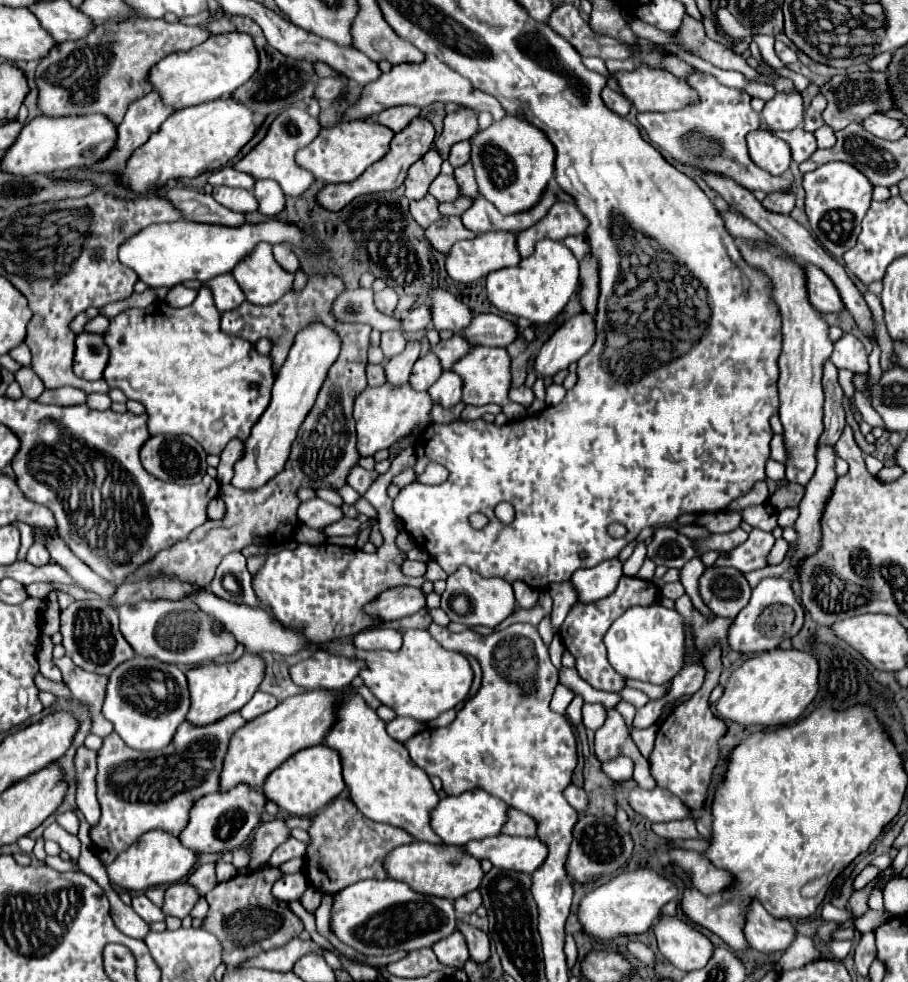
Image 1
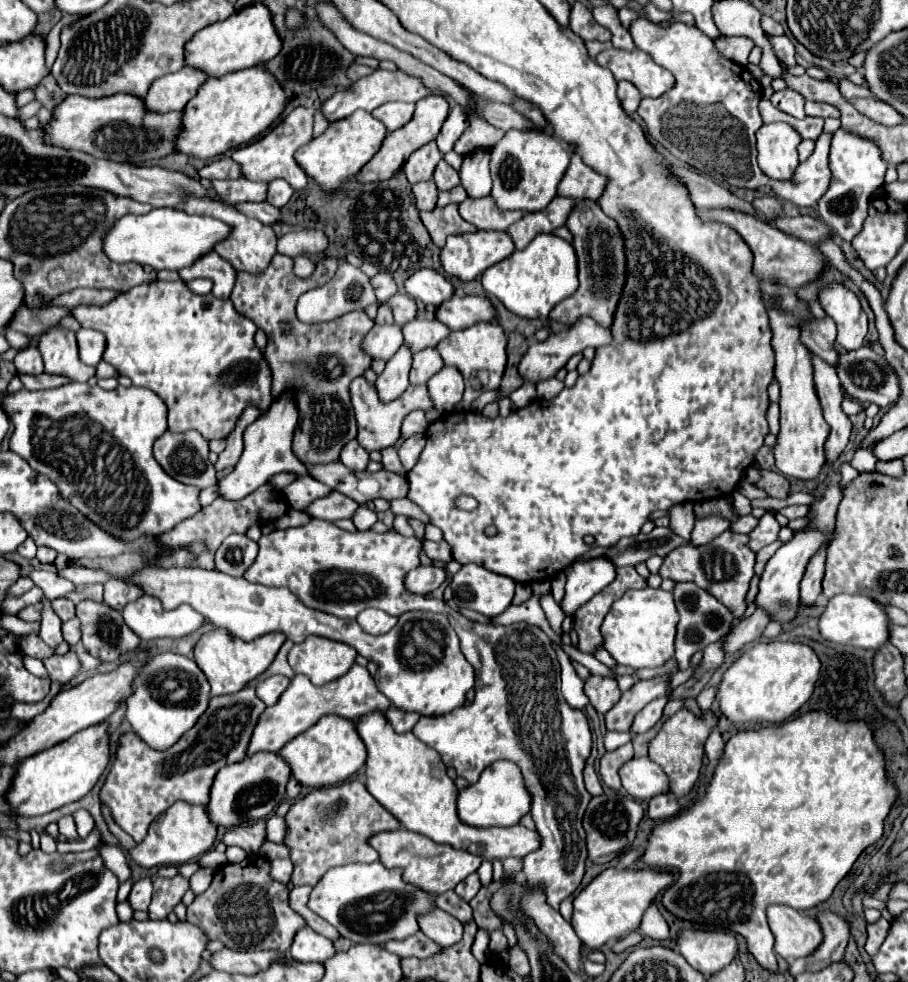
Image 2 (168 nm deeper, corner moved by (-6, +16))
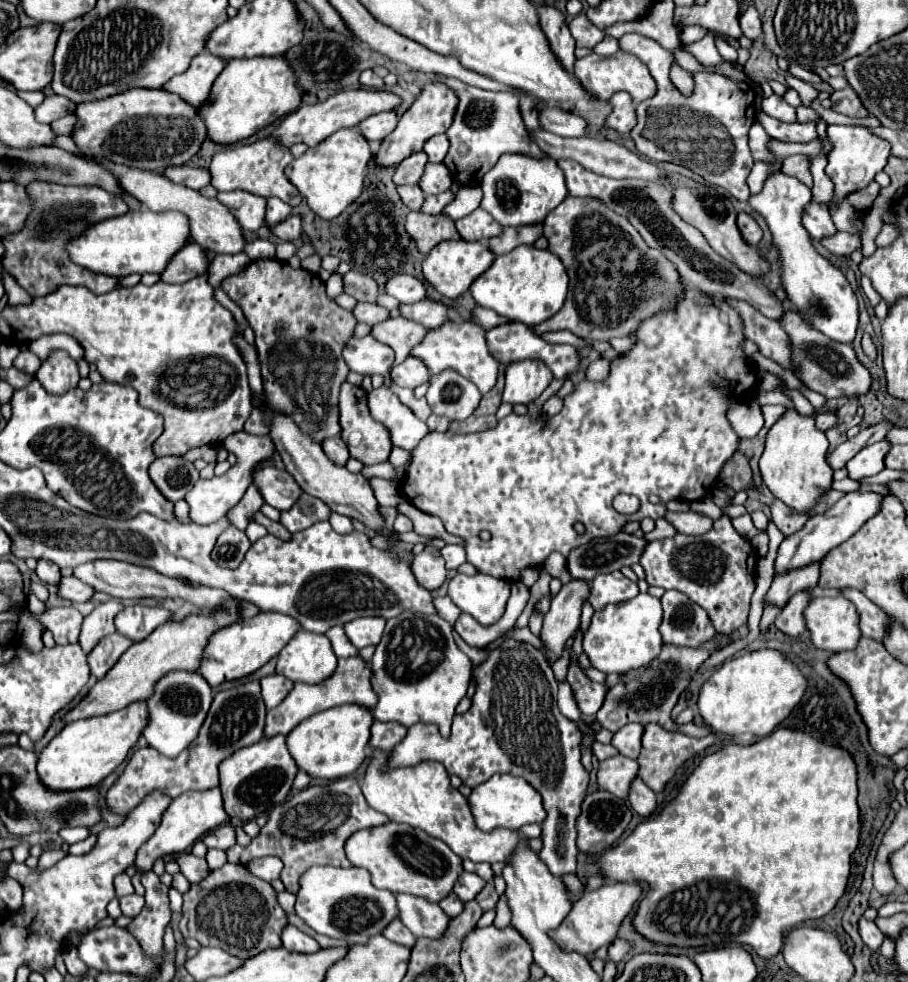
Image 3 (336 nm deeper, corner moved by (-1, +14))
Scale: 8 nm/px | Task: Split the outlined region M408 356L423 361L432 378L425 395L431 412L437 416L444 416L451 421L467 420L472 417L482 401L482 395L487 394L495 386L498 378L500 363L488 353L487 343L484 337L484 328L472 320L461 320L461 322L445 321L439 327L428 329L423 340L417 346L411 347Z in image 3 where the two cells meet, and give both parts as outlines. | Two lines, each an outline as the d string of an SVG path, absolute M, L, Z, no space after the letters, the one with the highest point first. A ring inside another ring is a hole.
M472 320L445 321L439 327L428 329L423 340L417 346L411 347L408 356L423 361L423 365L432 375L440 374L447 369L454 370L462 378L473 382L481 391L481 395L493 389L500 368L500 363L497 363L491 353L488 353L484 328Z
M454 370L432 375L425 395L431 412L451 421L472 417L482 401L481 391Z

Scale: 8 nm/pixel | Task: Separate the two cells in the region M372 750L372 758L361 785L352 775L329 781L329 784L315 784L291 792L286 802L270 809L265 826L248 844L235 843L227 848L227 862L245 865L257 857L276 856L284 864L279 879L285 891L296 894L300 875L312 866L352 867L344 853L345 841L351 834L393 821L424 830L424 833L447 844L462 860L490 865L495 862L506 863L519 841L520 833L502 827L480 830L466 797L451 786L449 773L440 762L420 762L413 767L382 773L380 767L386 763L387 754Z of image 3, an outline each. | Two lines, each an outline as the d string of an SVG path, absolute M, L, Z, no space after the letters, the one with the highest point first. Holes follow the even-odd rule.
M372 750L372 758L360 785L369 806L385 814L388 821L424 830L424 833L447 844L462 860L485 862L490 865L495 862L506 863L519 841L520 833L502 827L488 831L480 830L475 824L466 797L451 786L449 773L440 762L420 762L413 767L391 769L382 773L380 767L386 763L387 754L380 750Z
M354 775L291 792L286 802L272 807L267 815L265 826L260 828L248 844L235 843L227 848L227 862L245 865L257 857L276 856L284 864L279 879L285 891L292 894L299 890L300 875L312 866L352 867L345 857L345 841L357 830L380 826L388 821L385 814L369 806Z

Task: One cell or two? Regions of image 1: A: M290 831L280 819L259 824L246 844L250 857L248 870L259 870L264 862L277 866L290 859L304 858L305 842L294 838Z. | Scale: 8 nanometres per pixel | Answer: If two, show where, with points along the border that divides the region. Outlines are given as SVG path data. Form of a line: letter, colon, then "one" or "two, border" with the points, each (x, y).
A: two, border (290, 836), (271, 852), (267, 860), (268, 862)

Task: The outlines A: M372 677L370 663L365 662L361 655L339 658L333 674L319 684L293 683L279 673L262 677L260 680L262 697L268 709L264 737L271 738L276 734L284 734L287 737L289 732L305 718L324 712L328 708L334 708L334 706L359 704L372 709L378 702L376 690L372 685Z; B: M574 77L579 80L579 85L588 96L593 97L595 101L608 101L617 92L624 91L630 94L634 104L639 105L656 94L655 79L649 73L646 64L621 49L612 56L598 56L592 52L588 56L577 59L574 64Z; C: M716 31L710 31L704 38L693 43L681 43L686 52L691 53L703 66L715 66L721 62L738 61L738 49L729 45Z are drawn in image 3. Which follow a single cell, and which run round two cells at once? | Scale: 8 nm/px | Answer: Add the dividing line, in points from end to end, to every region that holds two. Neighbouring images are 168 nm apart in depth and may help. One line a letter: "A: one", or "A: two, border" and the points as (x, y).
A: two, border (295, 683), (279, 705), (268, 710)
B: one
C: two, border (709, 33), (715, 38), (713, 43), (716, 46), (716, 50), (725, 60)

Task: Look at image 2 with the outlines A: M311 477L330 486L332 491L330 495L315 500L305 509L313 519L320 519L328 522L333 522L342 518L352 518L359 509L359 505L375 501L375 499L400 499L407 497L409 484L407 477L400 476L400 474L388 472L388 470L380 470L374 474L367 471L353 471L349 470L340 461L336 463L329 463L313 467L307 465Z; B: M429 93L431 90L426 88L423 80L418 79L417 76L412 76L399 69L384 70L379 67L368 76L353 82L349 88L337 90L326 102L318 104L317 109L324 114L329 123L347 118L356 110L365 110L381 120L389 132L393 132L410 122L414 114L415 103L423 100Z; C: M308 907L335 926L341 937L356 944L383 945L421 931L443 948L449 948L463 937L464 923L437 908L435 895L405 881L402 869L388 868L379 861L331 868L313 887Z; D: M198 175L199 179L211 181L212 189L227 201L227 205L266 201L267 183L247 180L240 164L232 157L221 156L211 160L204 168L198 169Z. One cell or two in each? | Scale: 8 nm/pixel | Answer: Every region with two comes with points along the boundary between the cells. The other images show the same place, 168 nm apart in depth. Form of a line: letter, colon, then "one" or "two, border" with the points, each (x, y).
A: two, border (333, 491), (337, 490), (344, 493), (351, 497), (358, 505)
B: two, border (414, 103), (398, 100), (388, 101), (382, 103), (371, 113)
C: two, border (435, 905), (428, 913), (424, 913), (418, 919), (420, 930)
D: two, border (242, 177), (215, 178), (210, 180)

